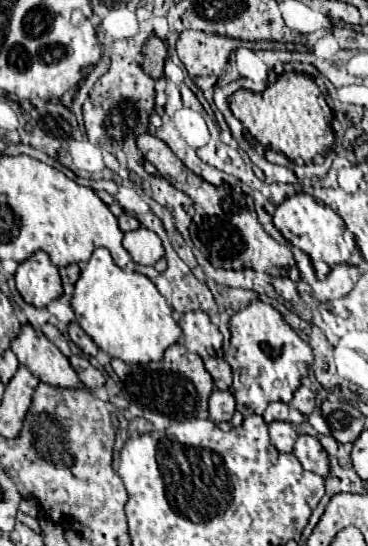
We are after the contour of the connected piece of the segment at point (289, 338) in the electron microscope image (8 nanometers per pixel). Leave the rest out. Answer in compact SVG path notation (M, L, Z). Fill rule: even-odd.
M259 299L237 311L229 321L231 345L225 351L225 361L233 369L231 395L237 401L237 411L243 417L263 415L271 401L289 403L295 389L301 385L301 377L307 375L313 363L313 353L307 341L299 337L281 317L277 309Z

